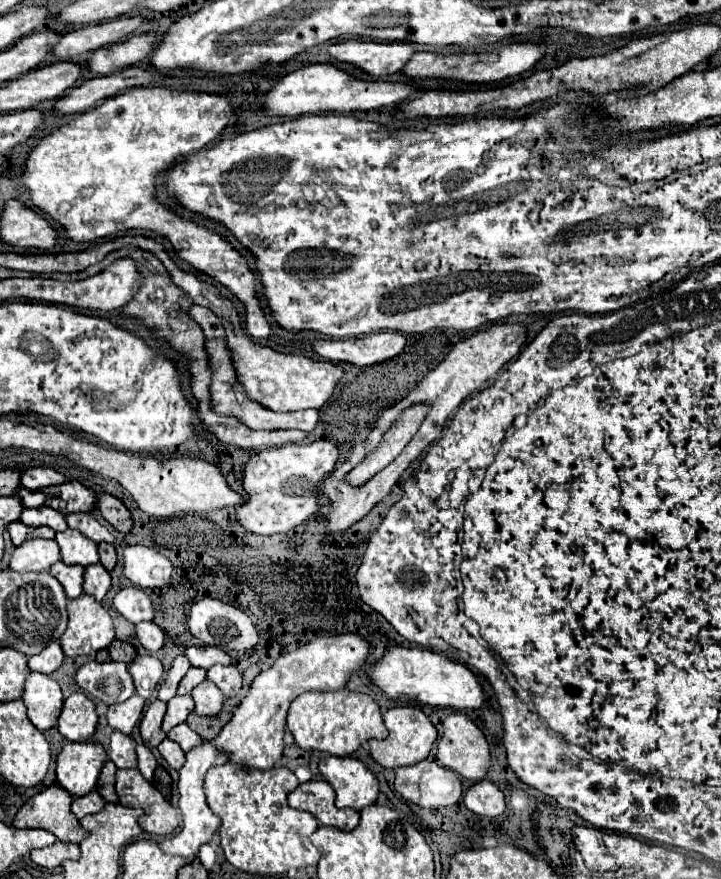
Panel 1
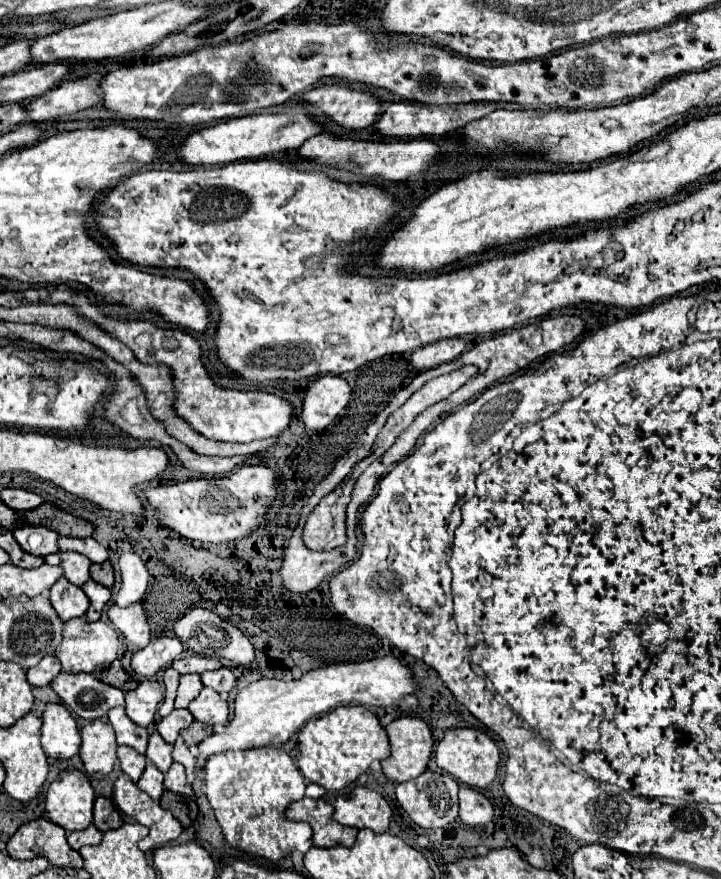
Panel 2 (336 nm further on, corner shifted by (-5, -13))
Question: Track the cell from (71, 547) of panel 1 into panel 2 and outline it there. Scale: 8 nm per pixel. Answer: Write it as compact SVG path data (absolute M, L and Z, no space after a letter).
M56 552L56 554L48 554L44 558L46 564L58 564L64 568L64 576L68 578L68 582L72 582L74 586L82 586L88 578L90 578L90 560L86 556L80 556L76 552Z

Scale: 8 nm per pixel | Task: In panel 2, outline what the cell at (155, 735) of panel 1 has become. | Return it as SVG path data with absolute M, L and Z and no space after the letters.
M158 732L150 734L148 740L148 750L146 750L146 758L160 770L166 772L172 764L172 744L168 744Z

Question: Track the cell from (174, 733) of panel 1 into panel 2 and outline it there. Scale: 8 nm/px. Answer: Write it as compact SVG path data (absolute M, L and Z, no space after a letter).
M178 736L176 742L174 742L172 758L174 758L174 762L180 762L180 764L186 768L186 774L188 774L188 778L192 780L192 778L194 778L194 756L190 754L190 750L188 750L188 746L184 744L184 738L182 738L182 736Z

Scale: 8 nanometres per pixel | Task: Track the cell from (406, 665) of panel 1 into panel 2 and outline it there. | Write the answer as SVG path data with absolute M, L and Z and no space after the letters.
M396 656L372 658L366 662L330 664L306 672L300 680L258 680L238 692L234 702L234 718L224 732L212 734L198 744L196 768L204 768L210 756L226 750L248 750L248 748L280 748L298 728L310 718L322 716L344 704L362 706L394 706L404 696L416 694L418 684L408 666Z

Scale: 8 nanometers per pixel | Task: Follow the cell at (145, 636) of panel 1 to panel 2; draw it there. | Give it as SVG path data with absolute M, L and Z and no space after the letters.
M156 638L146 648L138 650L132 656L132 670L150 678L158 670L170 666L174 660L178 660L182 654L182 644L178 638Z

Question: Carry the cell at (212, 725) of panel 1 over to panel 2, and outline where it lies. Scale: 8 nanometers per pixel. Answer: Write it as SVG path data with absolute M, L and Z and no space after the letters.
M194 720L188 728L184 728L180 734L182 734L182 738L186 740L186 744L188 744L188 748L192 748L192 746L196 746L196 744L200 744L206 736L210 736L214 730L212 730L212 726L210 724L204 724L204 722L198 722L198 720Z

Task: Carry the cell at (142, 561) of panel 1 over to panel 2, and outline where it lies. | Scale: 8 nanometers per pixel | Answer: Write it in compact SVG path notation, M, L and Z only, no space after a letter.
M124 552L120 556L118 564L120 564L122 584L120 584L120 590L118 590L114 604L116 606L128 606L128 604L140 602L144 598L148 582L150 582L148 568L144 566L142 558L136 556L134 552Z

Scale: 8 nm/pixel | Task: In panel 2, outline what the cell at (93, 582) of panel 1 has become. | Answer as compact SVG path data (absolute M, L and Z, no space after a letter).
M88 580L82 590L86 592L86 596L90 598L90 608L86 612L86 620L88 622L96 622L100 618L102 608L106 606L106 602L110 600L110 590L104 588L102 584L96 584L94 580Z

